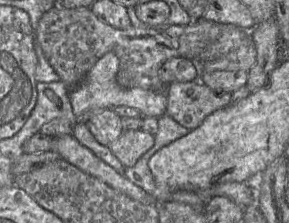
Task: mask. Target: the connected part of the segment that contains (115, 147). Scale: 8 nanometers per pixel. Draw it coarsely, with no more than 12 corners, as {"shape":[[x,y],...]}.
{"shape":[[124,130],[110,146],[126,167],[153,147],[155,135]]}

